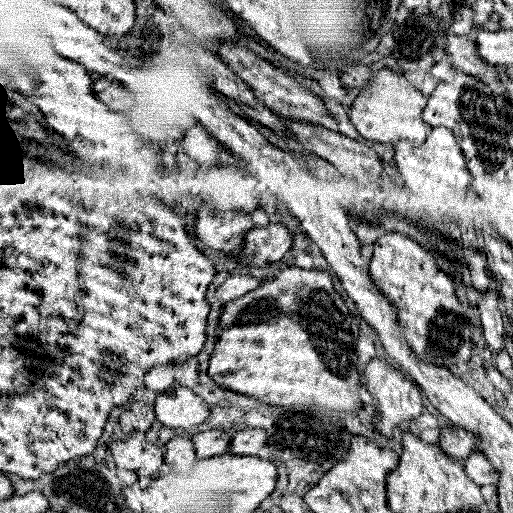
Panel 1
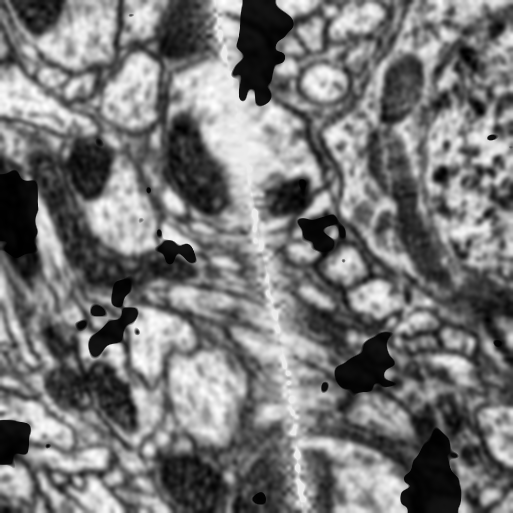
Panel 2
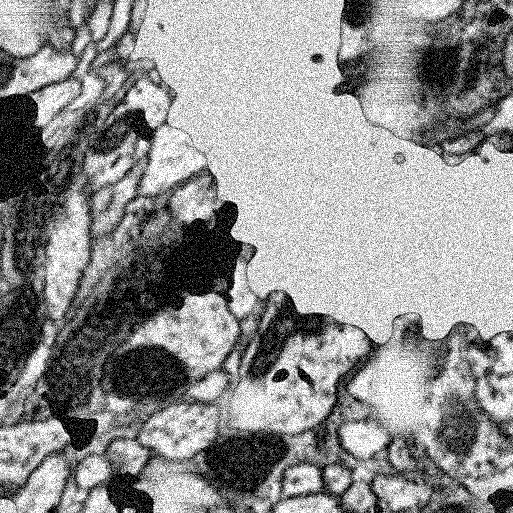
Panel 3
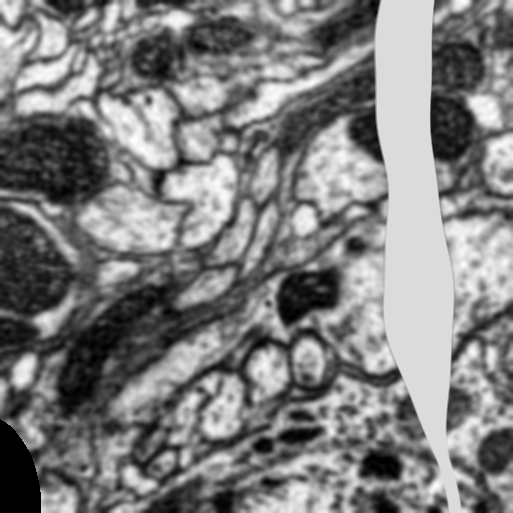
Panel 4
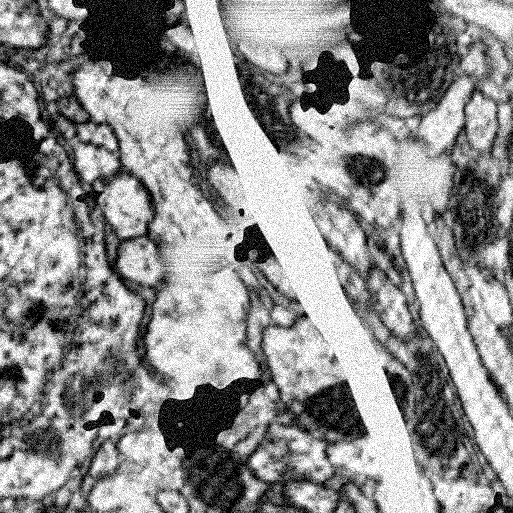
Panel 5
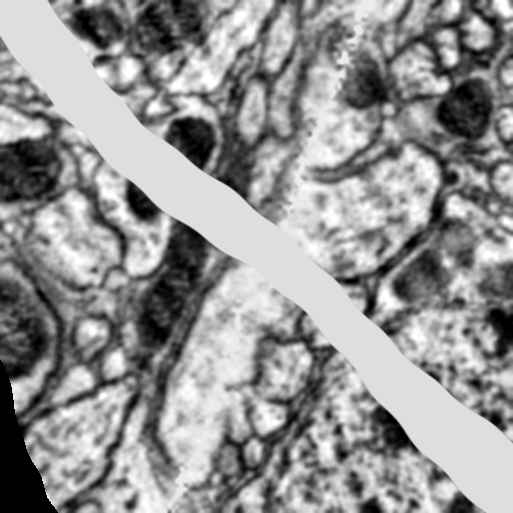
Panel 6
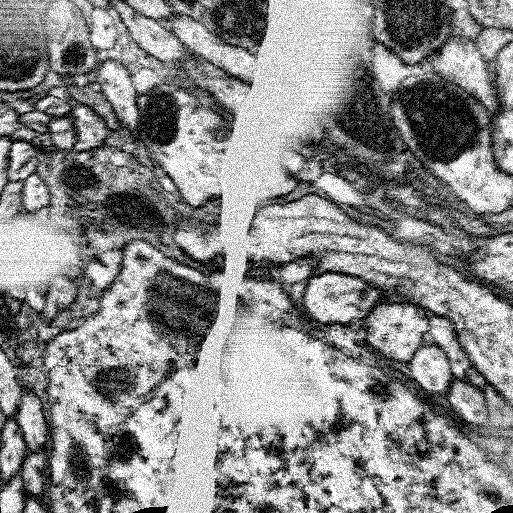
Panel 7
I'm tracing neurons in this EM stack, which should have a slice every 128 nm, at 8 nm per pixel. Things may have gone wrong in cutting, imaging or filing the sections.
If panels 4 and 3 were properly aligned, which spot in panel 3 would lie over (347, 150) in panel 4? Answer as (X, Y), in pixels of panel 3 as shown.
(186, 343)

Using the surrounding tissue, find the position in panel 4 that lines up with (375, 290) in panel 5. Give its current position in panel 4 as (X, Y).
(275, 164)

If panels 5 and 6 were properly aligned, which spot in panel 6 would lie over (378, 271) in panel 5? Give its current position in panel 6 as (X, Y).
(249, 99)

